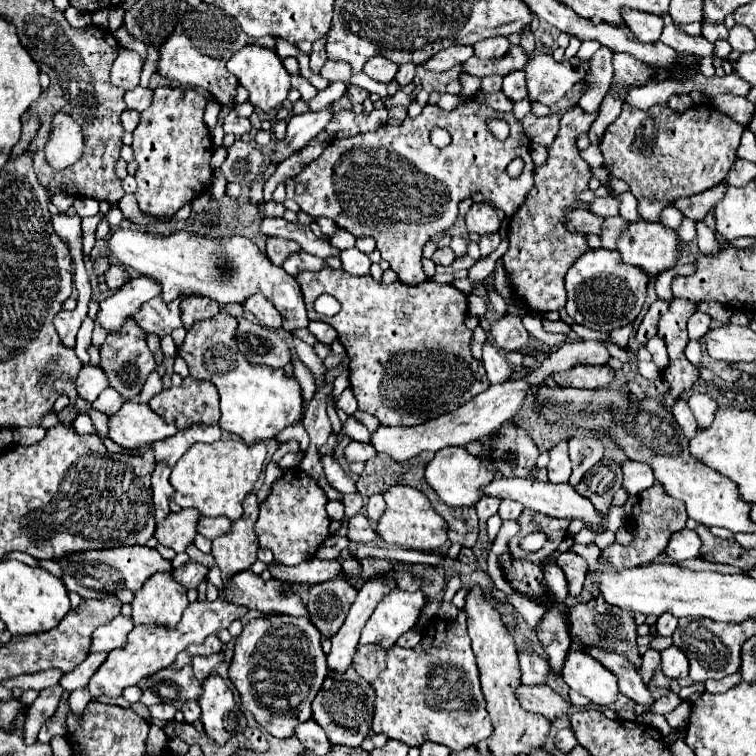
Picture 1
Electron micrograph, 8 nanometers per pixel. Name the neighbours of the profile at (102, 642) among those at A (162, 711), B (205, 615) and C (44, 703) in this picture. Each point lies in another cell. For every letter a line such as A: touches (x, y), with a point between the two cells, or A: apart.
A: apart
B: touches (125, 640)
C: apart

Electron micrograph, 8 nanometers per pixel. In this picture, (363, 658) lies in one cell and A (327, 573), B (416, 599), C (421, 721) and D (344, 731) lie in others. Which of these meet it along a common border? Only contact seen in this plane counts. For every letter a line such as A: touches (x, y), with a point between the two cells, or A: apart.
A: apart
B: touches (375, 644)
C: touches (384, 668)
D: touches (360, 674)

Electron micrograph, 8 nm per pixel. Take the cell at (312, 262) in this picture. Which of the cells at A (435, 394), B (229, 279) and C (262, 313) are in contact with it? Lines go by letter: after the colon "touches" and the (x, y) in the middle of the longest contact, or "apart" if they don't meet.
A: touches (310, 270)
B: touches (287, 271)
C: apart

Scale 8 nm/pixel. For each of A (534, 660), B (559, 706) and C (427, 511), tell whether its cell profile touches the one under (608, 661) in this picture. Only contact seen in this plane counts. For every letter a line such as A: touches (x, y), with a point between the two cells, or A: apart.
A: apart
B: apart
C: apart

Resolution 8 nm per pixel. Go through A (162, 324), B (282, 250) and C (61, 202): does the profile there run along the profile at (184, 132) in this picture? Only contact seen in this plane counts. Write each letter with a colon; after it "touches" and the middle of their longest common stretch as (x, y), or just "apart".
A: apart
B: apart
C: apart

